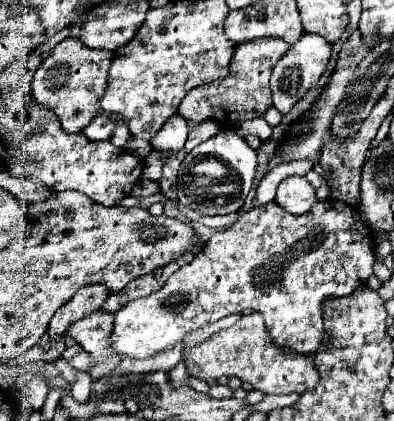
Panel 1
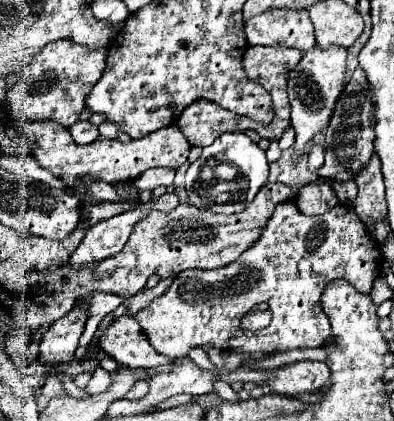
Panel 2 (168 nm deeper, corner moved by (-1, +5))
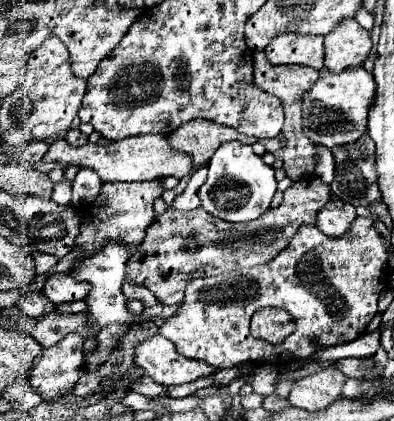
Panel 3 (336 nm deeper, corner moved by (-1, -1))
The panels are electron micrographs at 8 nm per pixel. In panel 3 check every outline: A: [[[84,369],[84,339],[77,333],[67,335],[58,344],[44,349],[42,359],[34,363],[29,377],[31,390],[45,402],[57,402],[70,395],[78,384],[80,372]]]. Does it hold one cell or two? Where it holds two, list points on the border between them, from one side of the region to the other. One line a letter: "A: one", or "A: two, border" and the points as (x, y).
A: one

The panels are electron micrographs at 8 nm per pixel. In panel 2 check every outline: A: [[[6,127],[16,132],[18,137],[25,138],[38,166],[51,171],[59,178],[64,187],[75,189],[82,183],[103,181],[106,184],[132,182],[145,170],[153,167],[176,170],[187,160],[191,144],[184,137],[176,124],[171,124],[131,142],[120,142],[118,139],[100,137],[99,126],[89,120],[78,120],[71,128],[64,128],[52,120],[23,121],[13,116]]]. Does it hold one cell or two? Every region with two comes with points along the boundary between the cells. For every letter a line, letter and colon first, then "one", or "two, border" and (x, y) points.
A: two, border (68, 128), (72, 139), (77, 143), (89, 143), (100, 137)

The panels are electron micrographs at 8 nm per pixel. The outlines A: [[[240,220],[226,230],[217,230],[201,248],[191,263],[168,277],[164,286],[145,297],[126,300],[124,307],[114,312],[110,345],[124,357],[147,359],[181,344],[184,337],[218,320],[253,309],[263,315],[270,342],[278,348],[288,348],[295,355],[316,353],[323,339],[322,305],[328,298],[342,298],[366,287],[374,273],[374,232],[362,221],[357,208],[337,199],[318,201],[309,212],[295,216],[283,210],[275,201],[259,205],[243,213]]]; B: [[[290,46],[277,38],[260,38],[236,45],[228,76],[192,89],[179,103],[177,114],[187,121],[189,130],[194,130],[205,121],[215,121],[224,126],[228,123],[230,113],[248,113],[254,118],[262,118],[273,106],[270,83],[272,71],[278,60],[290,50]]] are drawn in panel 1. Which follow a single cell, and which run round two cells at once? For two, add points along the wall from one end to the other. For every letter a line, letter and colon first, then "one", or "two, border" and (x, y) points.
A: one
B: one

